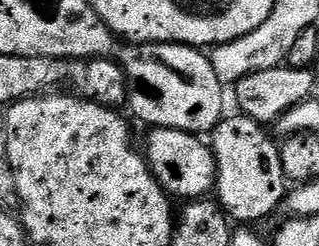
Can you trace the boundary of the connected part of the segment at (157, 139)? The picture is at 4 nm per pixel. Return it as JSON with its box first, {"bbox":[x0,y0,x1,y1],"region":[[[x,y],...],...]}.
{"bbox":[143,128,217,201],"region":[[[153,128],[149,141],[143,144],[143,152],[149,161],[153,177],[161,183],[161,189],[170,197],[182,196],[182,201],[199,200],[208,197],[217,186],[217,163],[212,147],[205,144],[200,135],[175,130],[174,128]]]}

